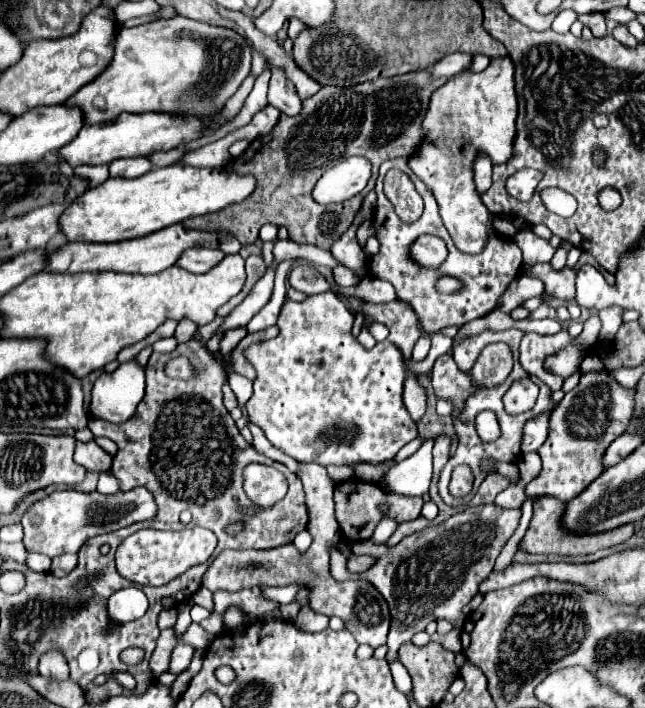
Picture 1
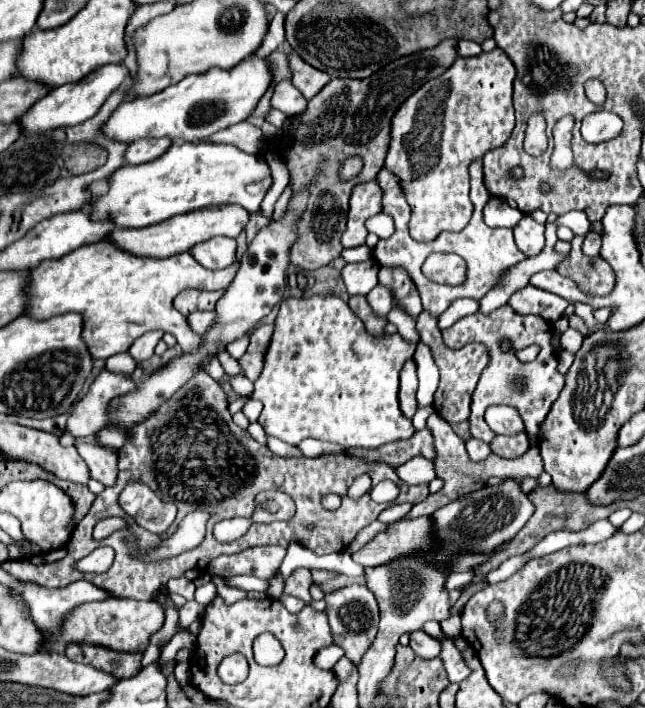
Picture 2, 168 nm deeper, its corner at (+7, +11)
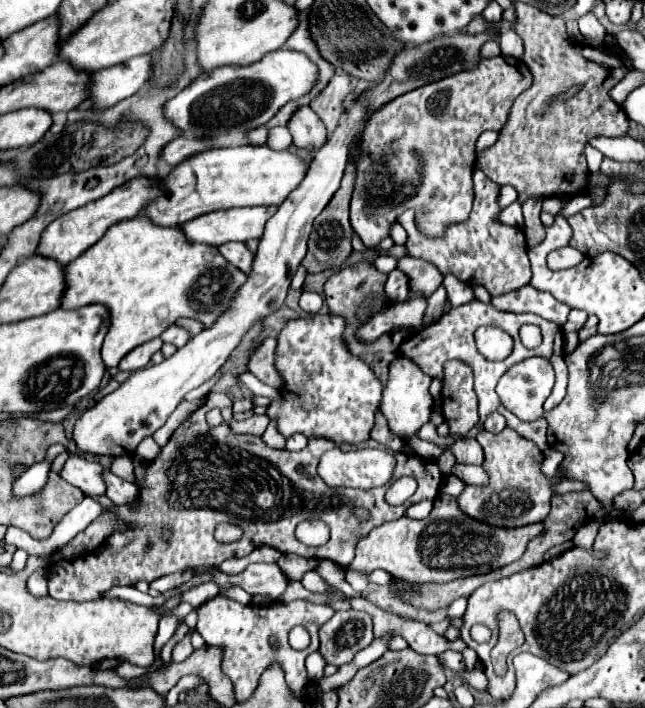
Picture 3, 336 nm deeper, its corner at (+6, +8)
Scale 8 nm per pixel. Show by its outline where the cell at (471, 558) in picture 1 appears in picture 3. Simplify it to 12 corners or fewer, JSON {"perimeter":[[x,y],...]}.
{"perimeter":[[511,428],[481,430],[489,486],[459,510],[499,528],[541,522],[551,484],[541,450]]}

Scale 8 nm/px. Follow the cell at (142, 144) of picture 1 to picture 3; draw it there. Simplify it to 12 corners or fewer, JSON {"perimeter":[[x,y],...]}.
{"perimeter":[[279,48],[203,72],[163,114],[215,140],[267,124],[317,66]]}

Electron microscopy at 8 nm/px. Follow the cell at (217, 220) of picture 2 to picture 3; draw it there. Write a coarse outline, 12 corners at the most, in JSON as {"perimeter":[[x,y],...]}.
{"perimeter":[[233,208],[179,224],[191,244],[261,238],[277,208]]}

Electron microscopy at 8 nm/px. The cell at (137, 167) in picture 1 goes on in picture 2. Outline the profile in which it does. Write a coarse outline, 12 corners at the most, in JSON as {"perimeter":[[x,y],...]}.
{"perimeter":[[168,137],[134,141],[126,151],[130,165],[164,155]]}

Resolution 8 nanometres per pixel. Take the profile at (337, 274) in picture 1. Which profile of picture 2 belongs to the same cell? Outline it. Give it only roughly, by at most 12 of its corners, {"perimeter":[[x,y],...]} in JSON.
{"perimeter":[[374,259],[346,265],[350,295],[368,295],[378,283]]}

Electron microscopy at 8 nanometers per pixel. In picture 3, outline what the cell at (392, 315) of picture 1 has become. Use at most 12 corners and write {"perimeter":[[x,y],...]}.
{"perimeter":[[411,256],[397,260],[409,290],[429,298],[441,272]]}

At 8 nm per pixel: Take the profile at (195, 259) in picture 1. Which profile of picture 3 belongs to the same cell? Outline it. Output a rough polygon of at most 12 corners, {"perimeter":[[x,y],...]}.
{"perimeter":[[243,242],[221,244],[219,254],[249,272],[253,254]]}

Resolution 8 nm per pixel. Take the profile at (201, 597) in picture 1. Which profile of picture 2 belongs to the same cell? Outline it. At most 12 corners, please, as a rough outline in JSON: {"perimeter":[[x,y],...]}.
{"perimeter":[[212,577],[227,605],[244,599],[244,591],[229,587],[224,578]]}

